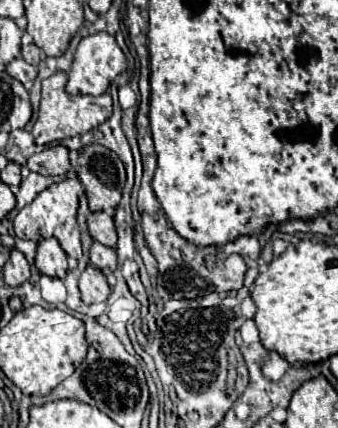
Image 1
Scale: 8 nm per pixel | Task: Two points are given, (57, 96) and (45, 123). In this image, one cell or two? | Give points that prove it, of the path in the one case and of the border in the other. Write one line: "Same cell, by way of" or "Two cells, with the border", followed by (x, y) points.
Same cell, by way of (53, 109)

